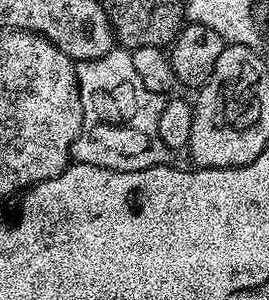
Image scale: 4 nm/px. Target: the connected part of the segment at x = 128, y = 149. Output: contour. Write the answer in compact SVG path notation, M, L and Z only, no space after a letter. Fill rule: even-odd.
M116 46L95 60L79 60L76 71L82 125L70 148L70 155L77 163L117 172L135 172L173 161L175 149L164 146L160 139L160 114L166 100L163 93L149 92L144 82L140 82L127 49Z

